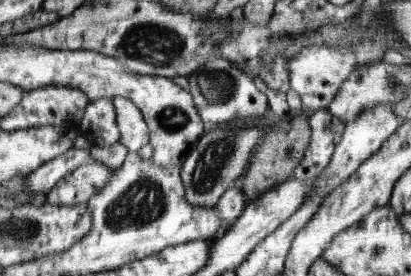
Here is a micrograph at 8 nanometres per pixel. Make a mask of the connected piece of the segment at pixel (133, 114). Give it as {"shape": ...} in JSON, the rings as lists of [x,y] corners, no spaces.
{"shape":[[[114,97],[117,108],[117,123],[120,125],[121,138],[128,152],[136,152],[150,141],[149,126],[145,122],[144,113],[131,99]]]}

